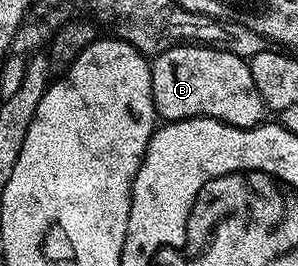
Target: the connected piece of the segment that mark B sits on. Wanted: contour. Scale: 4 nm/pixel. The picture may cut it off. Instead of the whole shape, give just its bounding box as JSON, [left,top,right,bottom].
[150,44,266,130]

